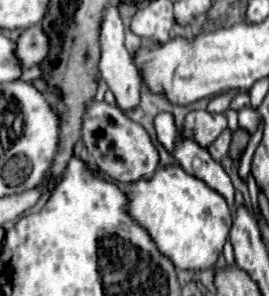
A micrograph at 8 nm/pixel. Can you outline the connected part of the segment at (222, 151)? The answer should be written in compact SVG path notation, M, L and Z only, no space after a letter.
M226 130L226 132L222 132L210 146L208 146L208 152L210 152L210 156L216 160L216 162L220 162L226 154L228 154L228 146L230 146L230 130Z

